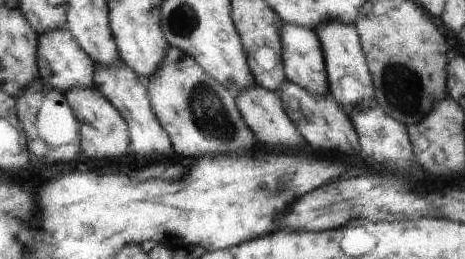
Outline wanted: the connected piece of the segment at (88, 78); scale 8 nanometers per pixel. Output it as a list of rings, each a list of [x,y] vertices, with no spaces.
[[[70,29],[55,30],[40,36],[40,70],[45,81],[64,93],[95,84],[97,61],[79,43]]]

